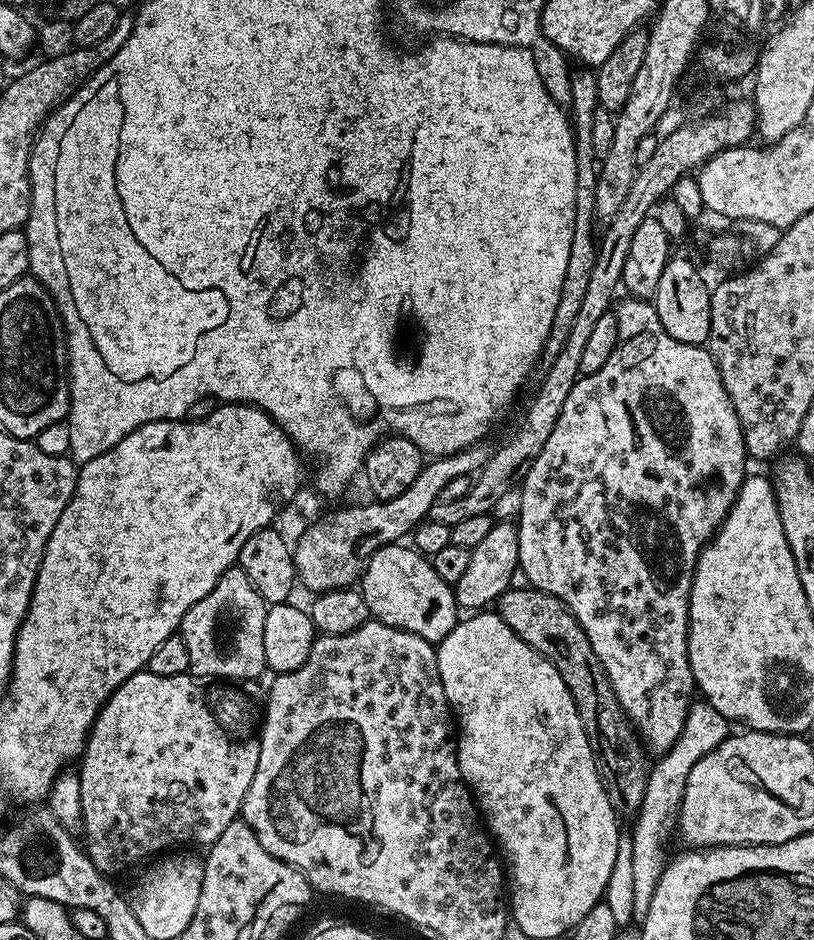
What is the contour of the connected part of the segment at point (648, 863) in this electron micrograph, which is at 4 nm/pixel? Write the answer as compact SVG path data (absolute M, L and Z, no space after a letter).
M694 700L688 708L686 722L678 741L664 755L657 757L649 767L646 790L643 791L642 806L636 813L630 830L632 842L633 881L634 881L634 912L633 921L643 924L649 914L650 902L654 890L664 872L666 855L664 856L664 838L668 830L668 820L677 815L679 806L684 799L686 782L690 770L698 760L712 752L731 735L732 724L724 715L719 714L705 700Z

